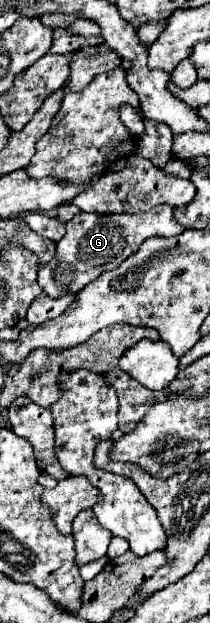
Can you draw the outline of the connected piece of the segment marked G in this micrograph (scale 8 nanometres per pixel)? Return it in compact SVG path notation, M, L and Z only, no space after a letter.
M159 205L143 215L95 215L79 213L65 223L67 233L57 243L53 259L39 269L39 285L51 297L77 293L101 273L119 267L129 255L133 255L147 237L153 235L179 235L185 229L173 217L171 205Z

